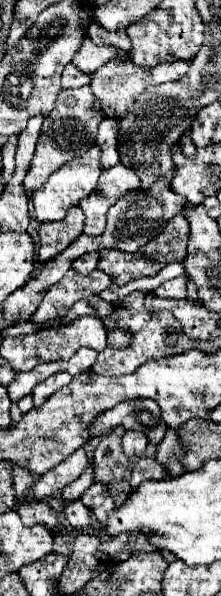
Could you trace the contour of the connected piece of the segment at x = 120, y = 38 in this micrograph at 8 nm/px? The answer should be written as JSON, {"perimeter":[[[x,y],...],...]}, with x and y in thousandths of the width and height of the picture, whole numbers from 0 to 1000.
{"perimeter":[[[416,39],[394,57],[430,76],[529,76],[538,82],[557,82],[575,89],[593,86],[593,72],[584,72],[584,62],[566,52],[498,54],[452,40]]]}

